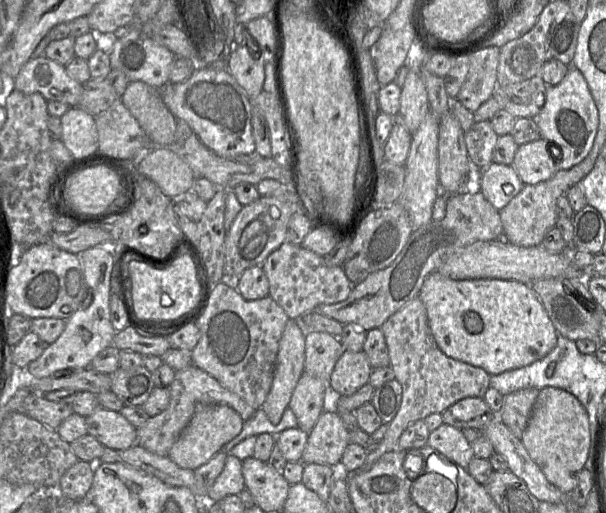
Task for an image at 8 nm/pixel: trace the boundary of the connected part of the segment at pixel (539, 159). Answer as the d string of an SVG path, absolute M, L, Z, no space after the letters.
M540 138L518 147L512 167L524 184L537 184L550 179L558 170L551 143Z

